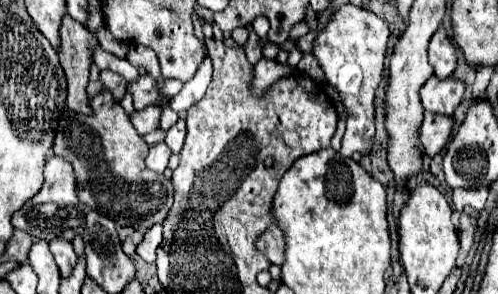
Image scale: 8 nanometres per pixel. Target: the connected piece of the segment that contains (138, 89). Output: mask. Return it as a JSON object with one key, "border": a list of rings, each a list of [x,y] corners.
{"border":[[[143,75],[137,81],[129,81],[127,83],[127,93],[133,95],[133,105],[135,109],[143,109],[147,105],[163,105],[167,103],[167,99],[159,99],[157,89],[155,89],[155,81],[151,75]]]}

